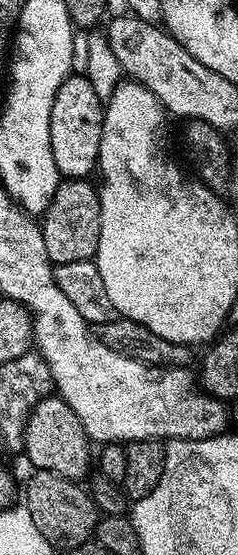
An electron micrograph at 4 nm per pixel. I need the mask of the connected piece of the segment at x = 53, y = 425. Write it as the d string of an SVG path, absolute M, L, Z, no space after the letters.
M58 395L40 397L39 402L32 407L30 415L27 416L27 426L23 428L22 452L27 453L28 459L36 465L34 468L39 471L58 473L59 476L67 477L76 483L82 482L84 480L82 477L86 478L92 472L90 469L93 469L91 448L93 448L93 442L81 427L81 419L73 415L73 407L69 407L69 403L65 403Z

